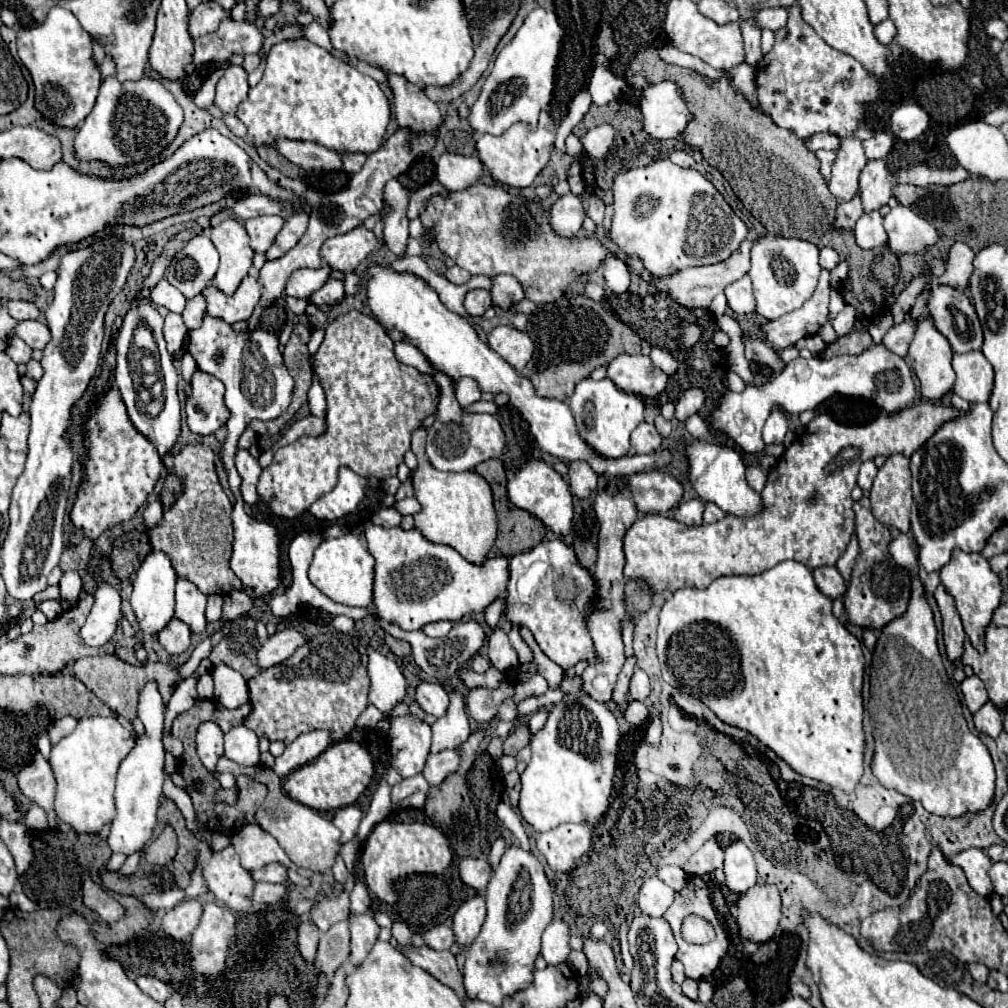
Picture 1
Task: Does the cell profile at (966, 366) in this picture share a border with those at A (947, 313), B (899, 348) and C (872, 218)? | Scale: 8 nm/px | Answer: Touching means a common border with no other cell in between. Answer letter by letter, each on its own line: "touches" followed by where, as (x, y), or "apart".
A: touches (968, 351)
B: apart
C: apart

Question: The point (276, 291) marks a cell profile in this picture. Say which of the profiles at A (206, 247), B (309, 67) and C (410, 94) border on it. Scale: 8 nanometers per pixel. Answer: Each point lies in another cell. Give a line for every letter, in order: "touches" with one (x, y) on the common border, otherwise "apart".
A: apart
B: touches (378, 147)
C: touches (418, 131)

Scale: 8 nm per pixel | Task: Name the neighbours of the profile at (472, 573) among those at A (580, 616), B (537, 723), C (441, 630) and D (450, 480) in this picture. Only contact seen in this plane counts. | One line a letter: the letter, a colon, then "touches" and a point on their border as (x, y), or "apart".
A: touches (507, 579)
B: apart
C: touches (438, 621)
D: touches (448, 545)

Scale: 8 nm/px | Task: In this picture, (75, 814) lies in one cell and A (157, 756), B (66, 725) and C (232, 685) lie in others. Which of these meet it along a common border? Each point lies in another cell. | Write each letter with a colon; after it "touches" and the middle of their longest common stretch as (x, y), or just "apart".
A: touches (115, 780)
B: touches (66, 735)
C: apart

